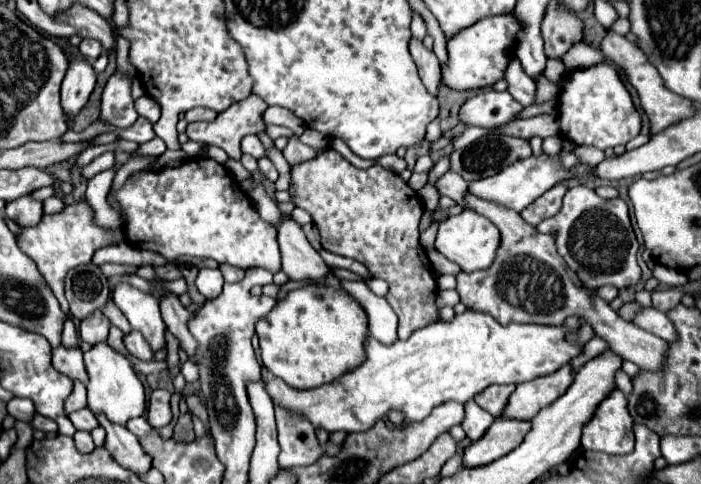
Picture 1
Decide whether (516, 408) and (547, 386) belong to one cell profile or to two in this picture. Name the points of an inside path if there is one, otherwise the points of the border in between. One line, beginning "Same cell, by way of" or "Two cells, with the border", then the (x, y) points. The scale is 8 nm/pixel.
Same cell, by way of (533, 397)

